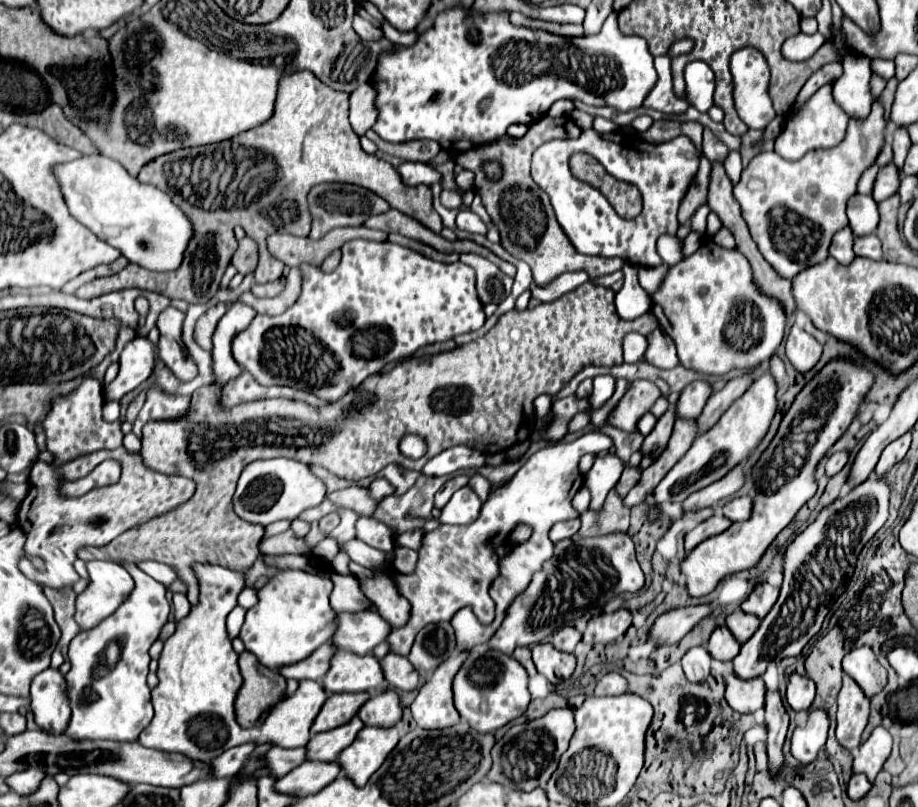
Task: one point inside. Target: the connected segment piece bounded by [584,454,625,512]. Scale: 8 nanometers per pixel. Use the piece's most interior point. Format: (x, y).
(603, 476)

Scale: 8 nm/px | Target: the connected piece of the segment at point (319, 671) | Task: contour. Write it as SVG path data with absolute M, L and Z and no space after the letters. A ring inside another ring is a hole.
M331 642L323 644L321 648L317 648L317 652L313 652L313 656L309 656L309 660L301 660L301 664L281 668L279 674L293 680L323 680L323 676L329 670L333 654L335 646Z

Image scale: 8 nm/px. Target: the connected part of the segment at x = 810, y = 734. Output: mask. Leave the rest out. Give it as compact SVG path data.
M815 710L809 714L807 724L803 728L797 728L791 738L791 754L801 764L809 764L817 760L819 750L823 750L827 742L827 730L829 730L829 718L825 710Z

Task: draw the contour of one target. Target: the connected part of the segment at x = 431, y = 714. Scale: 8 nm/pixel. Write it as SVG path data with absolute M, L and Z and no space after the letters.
M469 652L449 656L449 660L441 662L419 688L419 694L411 704L411 714L421 728L441 730L459 722L459 712L453 706L451 684L467 656Z

